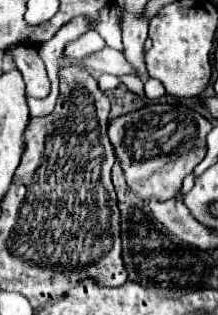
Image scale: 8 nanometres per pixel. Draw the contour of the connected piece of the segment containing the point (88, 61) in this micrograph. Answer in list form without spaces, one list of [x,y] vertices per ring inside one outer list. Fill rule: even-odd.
[[[105,46],[101,52],[95,52],[93,56],[87,56],[83,60],[83,66],[89,68],[95,74],[113,74],[113,76],[123,76],[123,74],[133,74],[131,64],[127,64],[125,56],[119,50],[113,50]]]

